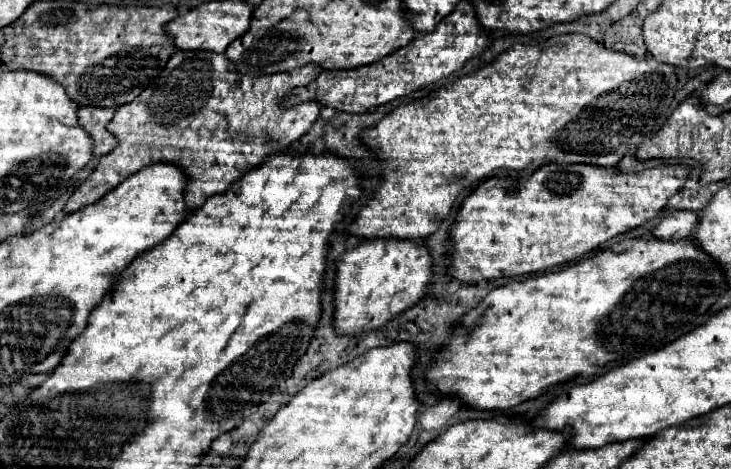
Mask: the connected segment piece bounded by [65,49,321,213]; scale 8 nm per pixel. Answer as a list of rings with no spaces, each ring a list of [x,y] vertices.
[[[177,49],[161,77],[137,101],[115,111],[109,131],[119,139],[119,145],[101,157],[95,171],[69,197],[65,211],[71,213],[99,201],[125,177],[157,161],[171,161],[185,169],[189,177],[187,209],[197,209],[211,195],[225,193],[233,181],[261,165],[267,155],[303,137],[319,117],[317,101],[289,109],[279,105],[289,91],[285,81],[289,77],[281,77],[281,73],[253,79],[241,75],[223,53]]]

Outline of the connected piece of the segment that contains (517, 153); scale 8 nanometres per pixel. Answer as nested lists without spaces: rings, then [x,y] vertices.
[[[571,33],[571,35],[557,35],[547,41],[541,41],[539,45],[513,45],[509,51],[501,53],[491,65],[479,69],[477,73],[465,75],[435,93],[431,93],[425,99],[419,99],[415,103],[401,105],[393,109],[387,117],[383,117],[373,129],[365,131],[361,137],[365,143],[373,149],[379,151],[379,159],[383,161],[383,183],[377,187],[375,197],[367,203],[365,209],[359,211],[355,223],[349,227],[351,233],[367,237],[367,239],[377,239],[377,237],[399,237],[399,239],[427,239],[433,235],[439,225],[449,217],[451,209],[455,207],[457,199],[463,199],[469,191],[473,191],[477,185],[481,185],[489,173],[495,169],[515,169],[521,171],[523,175],[531,175],[537,167],[545,163],[593,163],[593,165],[605,165],[605,167],[615,167],[627,153],[633,153],[639,145],[649,141],[649,137],[657,135],[657,129],[667,121],[669,113],[675,109],[675,93],[677,93],[677,75],[673,65],[659,63],[655,57],[645,55],[643,59],[637,59],[635,55],[607,49],[603,43],[593,41],[587,35],[581,33]]]

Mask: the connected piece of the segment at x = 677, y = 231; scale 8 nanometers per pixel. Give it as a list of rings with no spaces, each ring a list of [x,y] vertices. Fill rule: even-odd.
[[[677,209],[669,211],[663,221],[653,229],[653,237],[657,239],[687,239],[697,227],[697,213]]]

